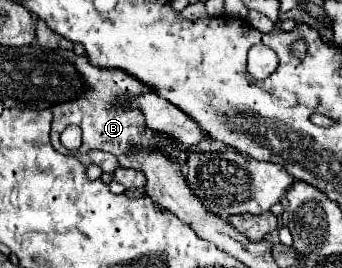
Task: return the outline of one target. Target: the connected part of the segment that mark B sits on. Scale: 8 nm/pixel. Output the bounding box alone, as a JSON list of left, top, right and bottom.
[52,51,190,165]

